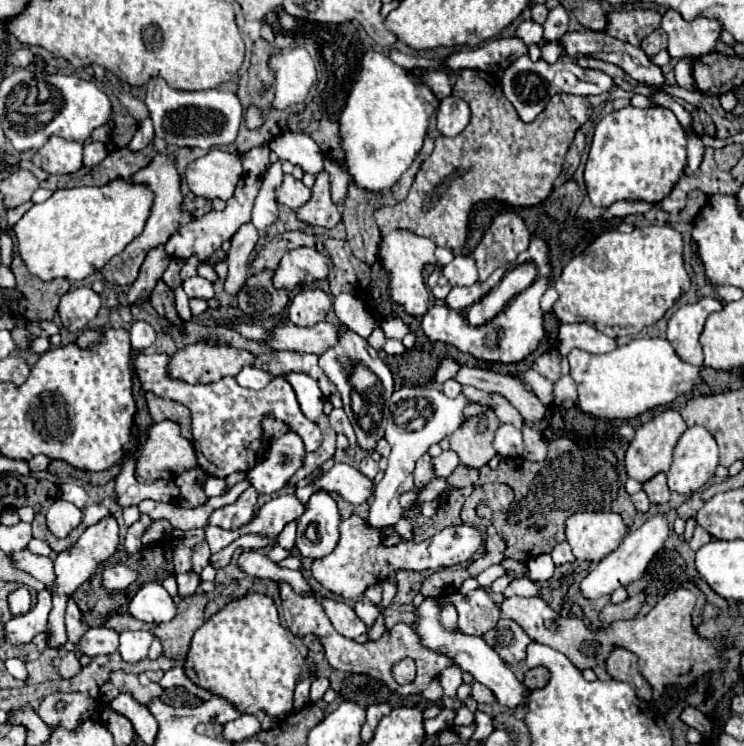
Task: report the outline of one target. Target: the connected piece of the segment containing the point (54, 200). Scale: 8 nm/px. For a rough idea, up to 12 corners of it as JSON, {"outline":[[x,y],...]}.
{"outline":[[57,190],[13,226],[41,280],[83,280],[143,234],[153,192]]}

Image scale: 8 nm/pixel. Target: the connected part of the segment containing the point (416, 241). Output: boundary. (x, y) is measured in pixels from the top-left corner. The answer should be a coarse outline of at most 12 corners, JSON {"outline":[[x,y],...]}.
{"outline":[[407,230],[381,238],[379,262],[391,300],[409,316],[427,312],[423,268],[435,242]]}

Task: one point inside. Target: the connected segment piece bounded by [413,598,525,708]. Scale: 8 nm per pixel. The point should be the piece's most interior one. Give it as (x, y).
(472, 654)

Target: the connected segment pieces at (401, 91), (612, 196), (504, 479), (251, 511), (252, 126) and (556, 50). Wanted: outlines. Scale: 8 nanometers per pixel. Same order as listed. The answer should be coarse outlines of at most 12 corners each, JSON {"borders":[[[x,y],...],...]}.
{"borders":[[[365,52],[339,118],[345,166],[389,190],[421,150],[439,98]],[[625,106],[595,128],[595,206],[663,200],[687,164],[669,108]],[[551,442],[543,462],[501,458],[515,492],[497,532],[513,560],[565,540],[577,510],[635,506],[609,448]],[[249,488],[235,504],[215,510],[209,524],[243,528],[255,518],[257,492]],[[251,106],[245,126],[257,130],[265,122],[263,108]],[[547,42],[541,48],[541,58],[555,64],[563,54],[561,44]]]}

